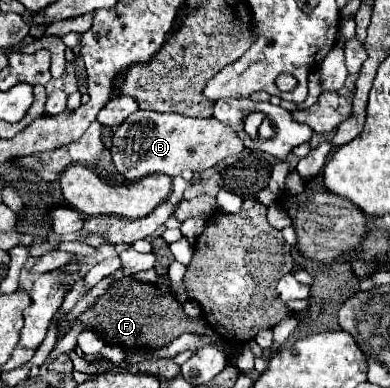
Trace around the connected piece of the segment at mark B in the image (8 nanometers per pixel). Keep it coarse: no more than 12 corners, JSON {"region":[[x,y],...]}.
{"region":[[131,113],[111,137],[137,181],[203,173],[245,149],[217,119]]}

